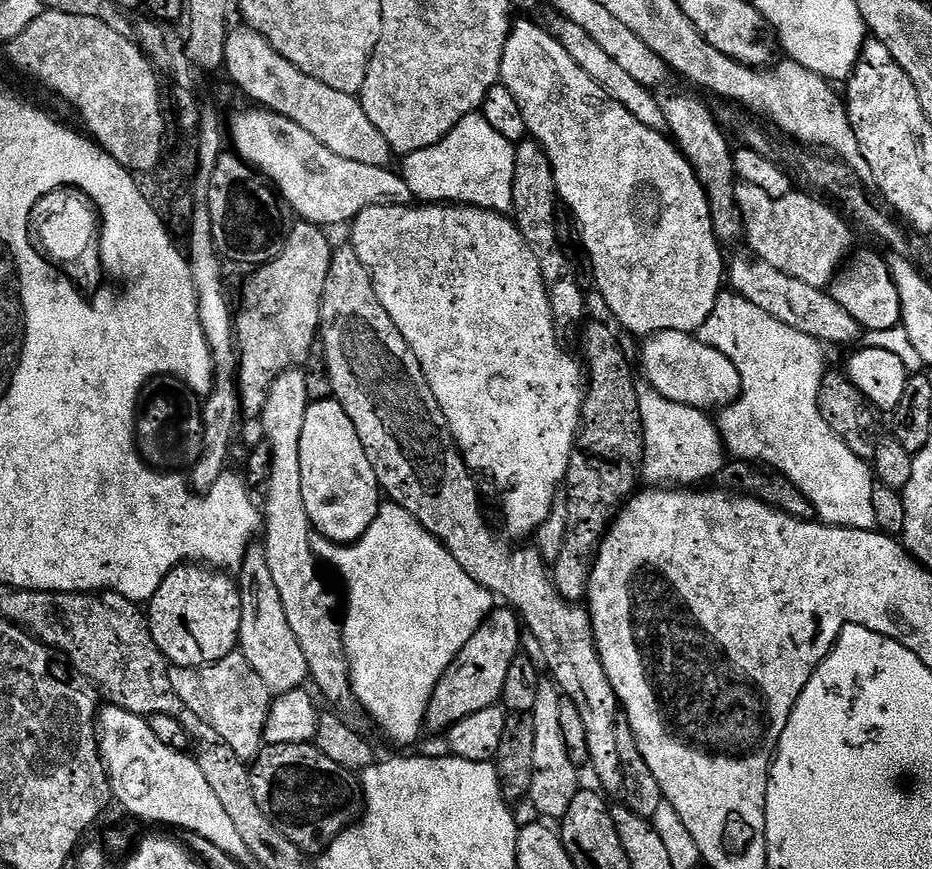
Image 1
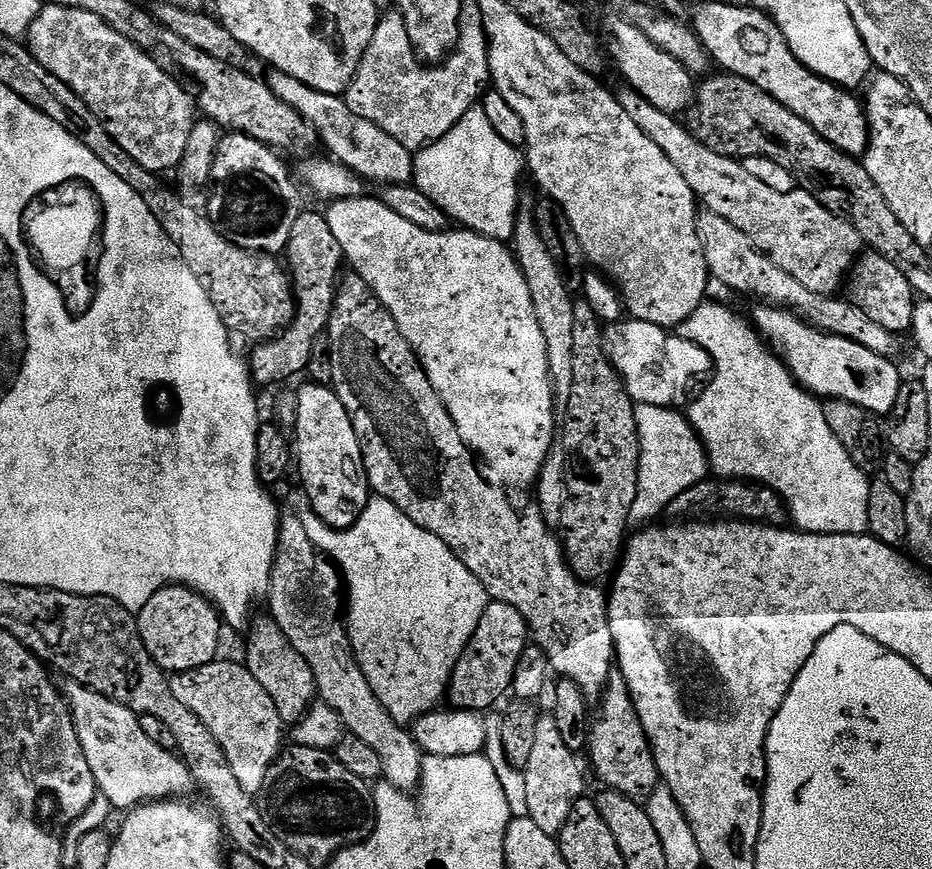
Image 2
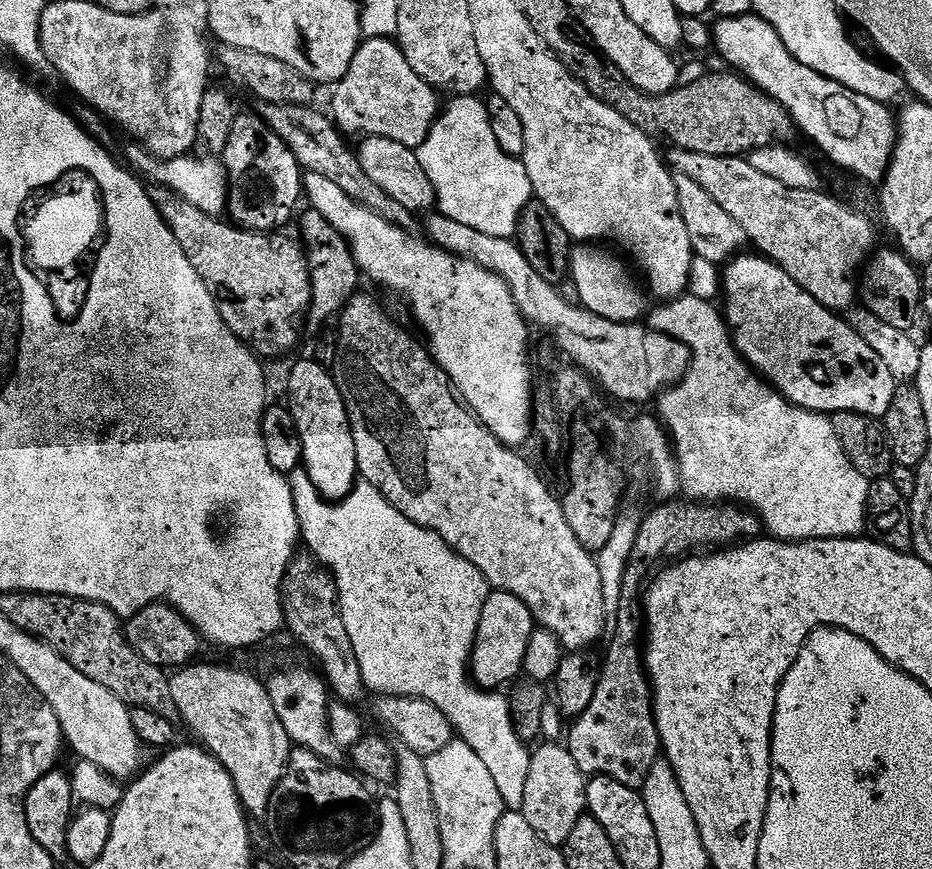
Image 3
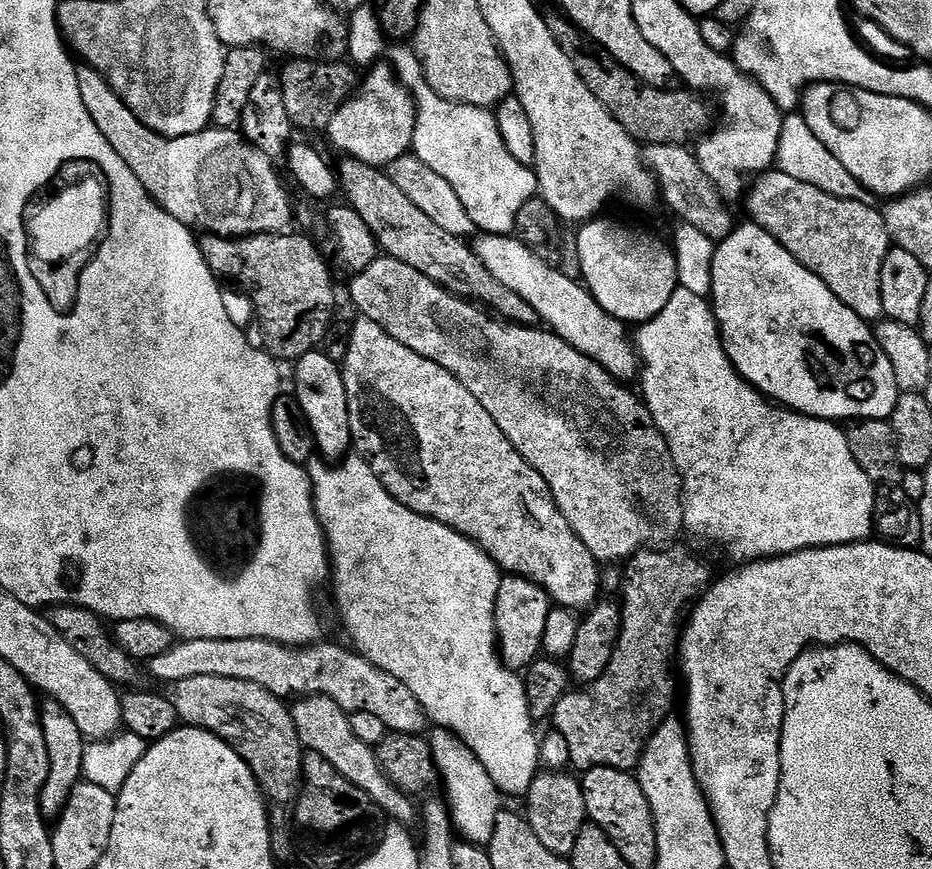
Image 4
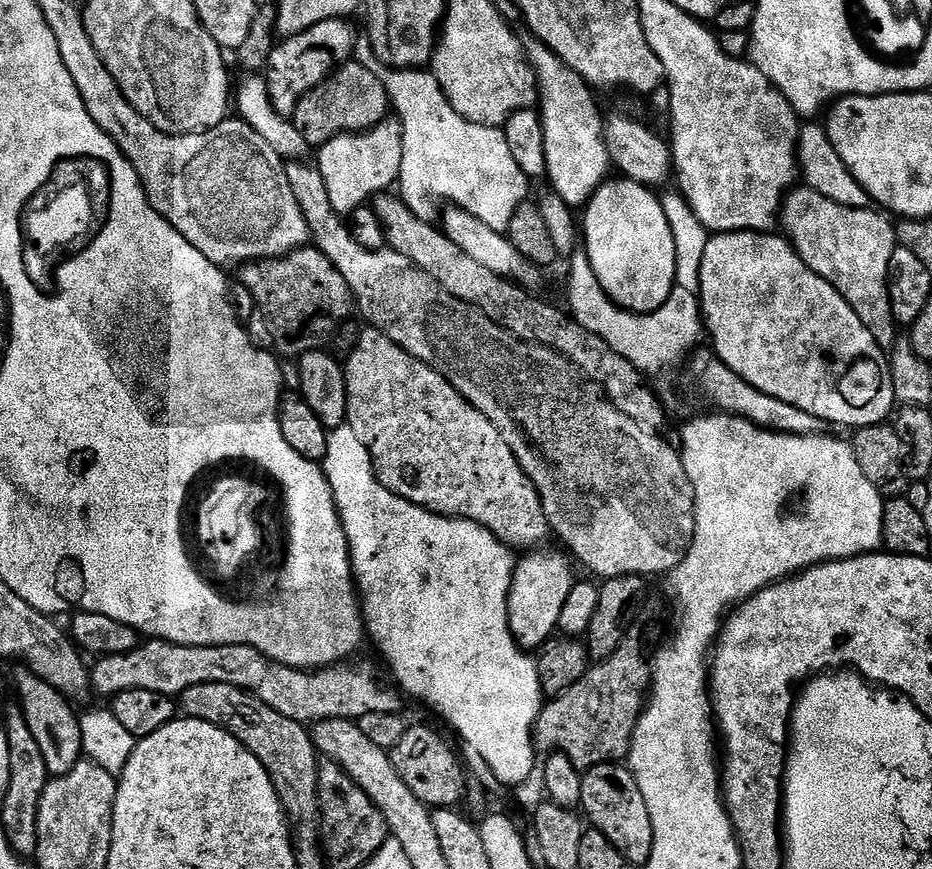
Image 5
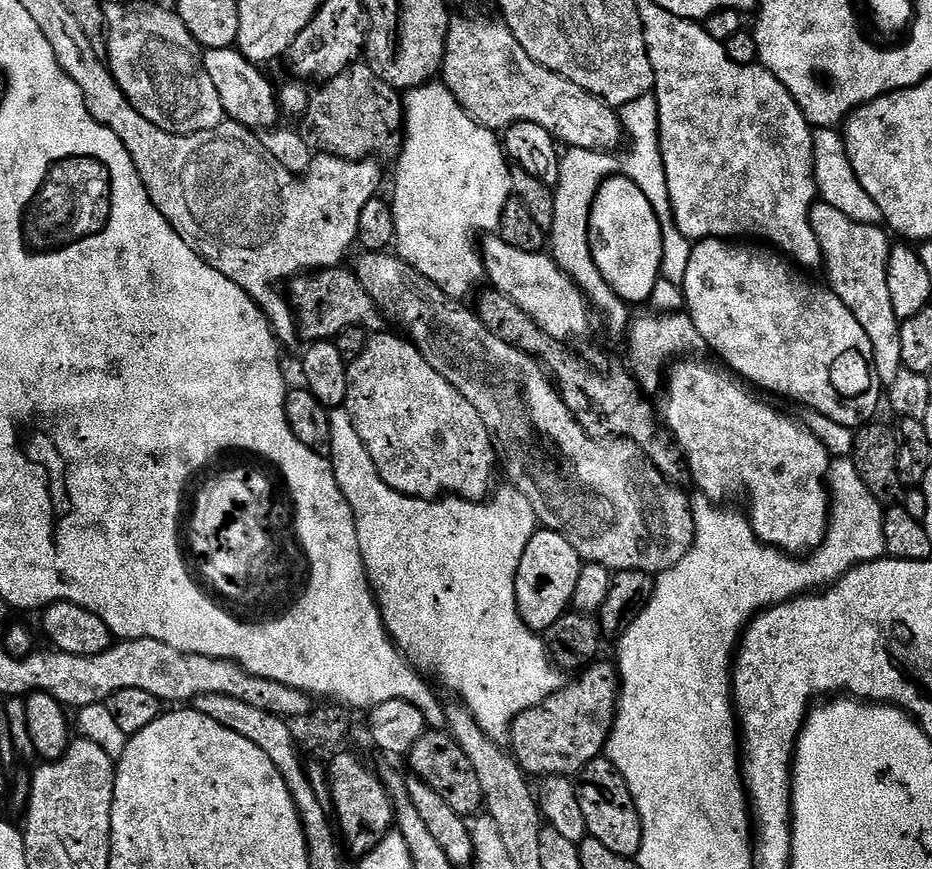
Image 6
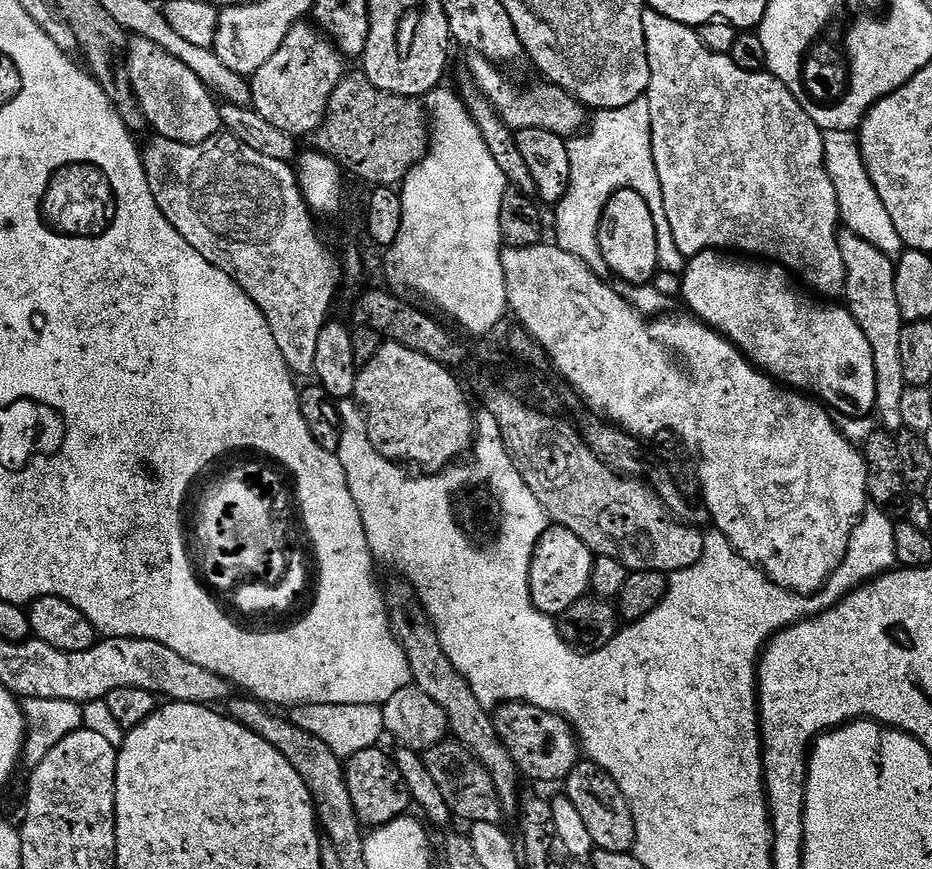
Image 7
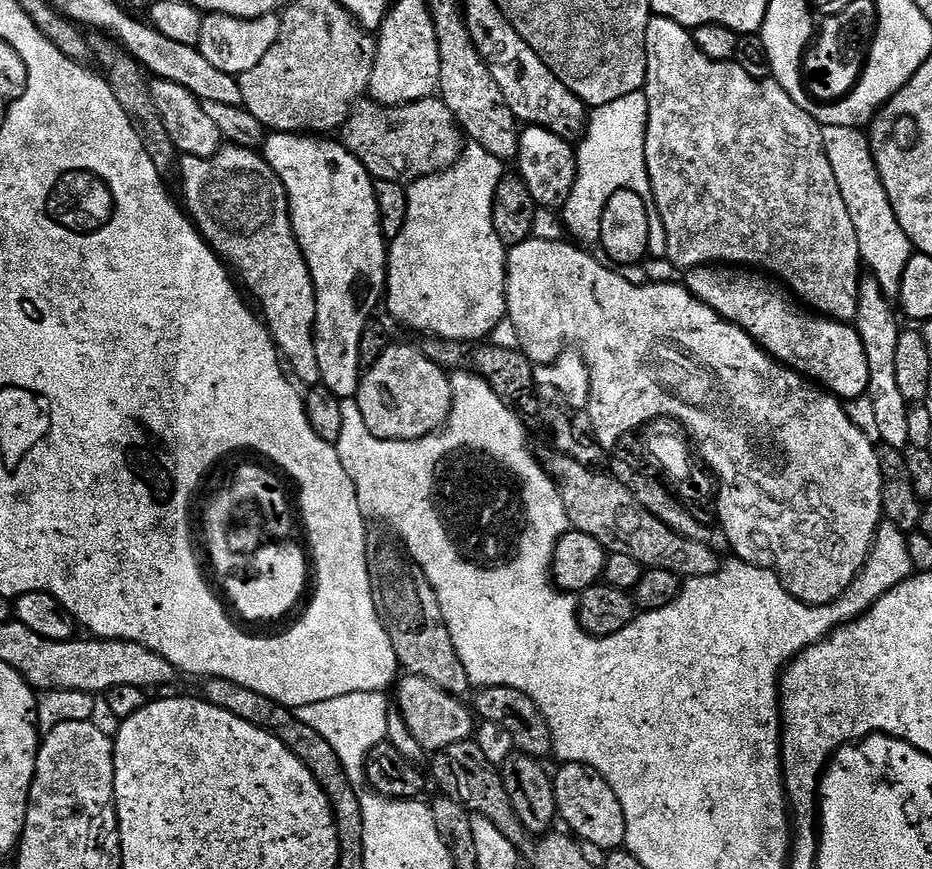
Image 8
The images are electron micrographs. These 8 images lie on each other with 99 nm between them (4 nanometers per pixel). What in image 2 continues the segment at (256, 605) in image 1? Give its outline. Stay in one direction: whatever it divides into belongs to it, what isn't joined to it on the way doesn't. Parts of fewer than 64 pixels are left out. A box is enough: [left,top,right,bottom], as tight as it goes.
[246,614,317,726]

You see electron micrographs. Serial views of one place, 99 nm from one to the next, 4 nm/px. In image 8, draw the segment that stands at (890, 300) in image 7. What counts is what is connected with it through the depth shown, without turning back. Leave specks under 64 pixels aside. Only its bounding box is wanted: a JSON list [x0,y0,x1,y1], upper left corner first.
[854,274,910,450]

